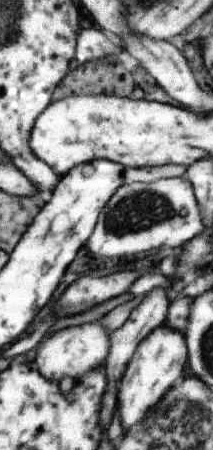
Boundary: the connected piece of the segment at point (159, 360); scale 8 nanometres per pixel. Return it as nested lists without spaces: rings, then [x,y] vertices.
[[[166,323],[152,329],[140,341],[138,349],[134,351],[134,357],[126,365],[124,377],[120,383],[120,393],[117,395],[118,405],[120,405],[118,415],[120,415],[120,423],[124,427],[124,432],[140,424],[140,421],[144,421],[146,415],[151,413],[154,405],[165,395],[165,392],[184,381],[187,357],[184,335],[180,331],[166,327]]]

